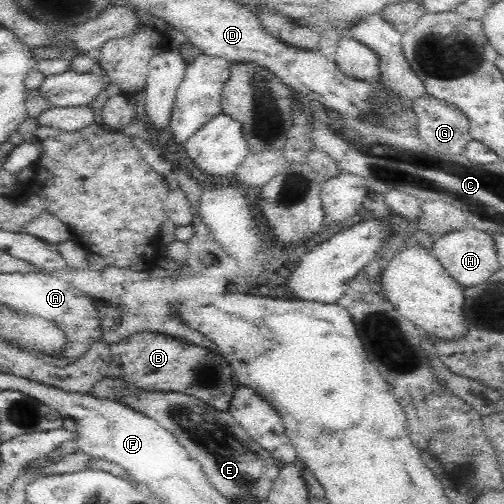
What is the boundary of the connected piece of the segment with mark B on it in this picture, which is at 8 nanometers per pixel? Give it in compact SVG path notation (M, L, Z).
M142 331L111 344L112 362L109 375L122 377L147 391L164 391L187 394L213 406L215 410L227 412L234 391L239 384L233 368L218 352L214 354L203 346L188 344L178 338L162 333Z

